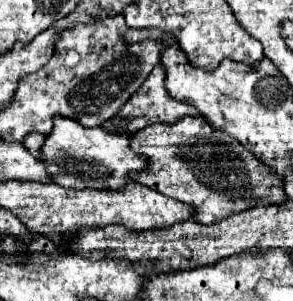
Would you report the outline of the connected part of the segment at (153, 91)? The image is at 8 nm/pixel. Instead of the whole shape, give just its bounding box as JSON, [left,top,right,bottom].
[114,65,202,131]

